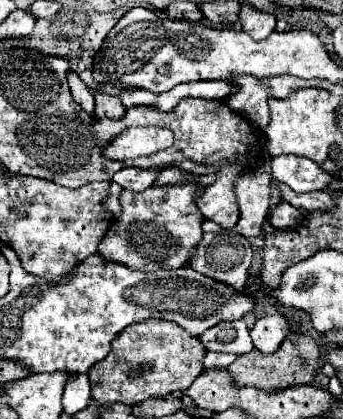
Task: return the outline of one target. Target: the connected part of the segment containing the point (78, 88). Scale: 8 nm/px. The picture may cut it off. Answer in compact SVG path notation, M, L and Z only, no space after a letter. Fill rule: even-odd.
M69 71L67 73L67 79L69 79L69 87L71 87L71 95L73 95L73 99L87 111L87 113L95 113L95 105L93 105L93 93L91 93L91 89L79 79L79 75L77 73L73 73L73 71Z

